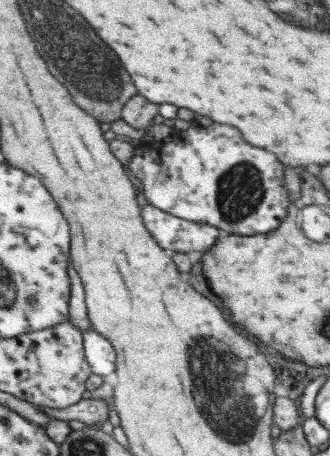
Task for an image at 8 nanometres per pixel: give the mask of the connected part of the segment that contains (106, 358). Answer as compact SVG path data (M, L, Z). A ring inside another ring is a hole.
M93 328L85 332L85 356L93 367L93 372L100 376L108 376L116 372L117 355L108 338Z

